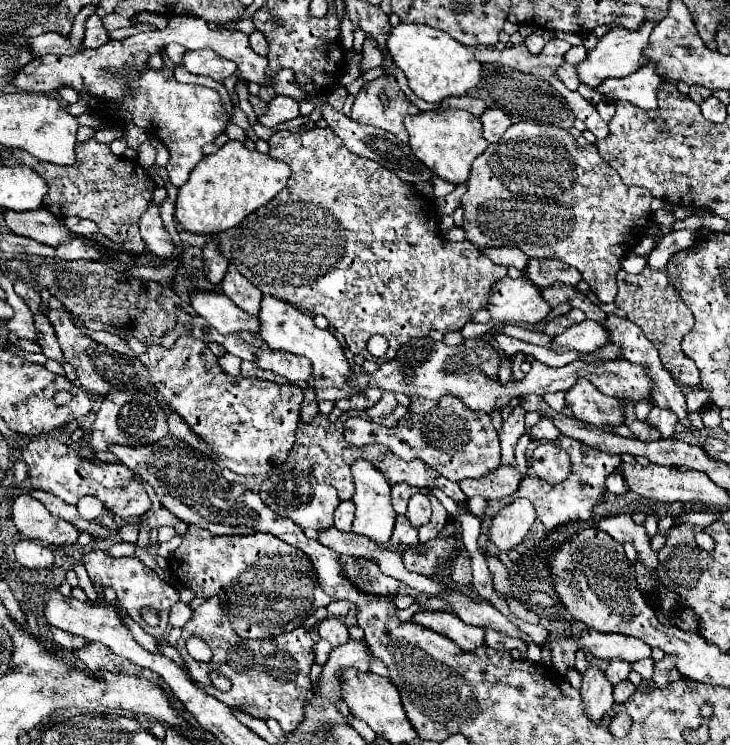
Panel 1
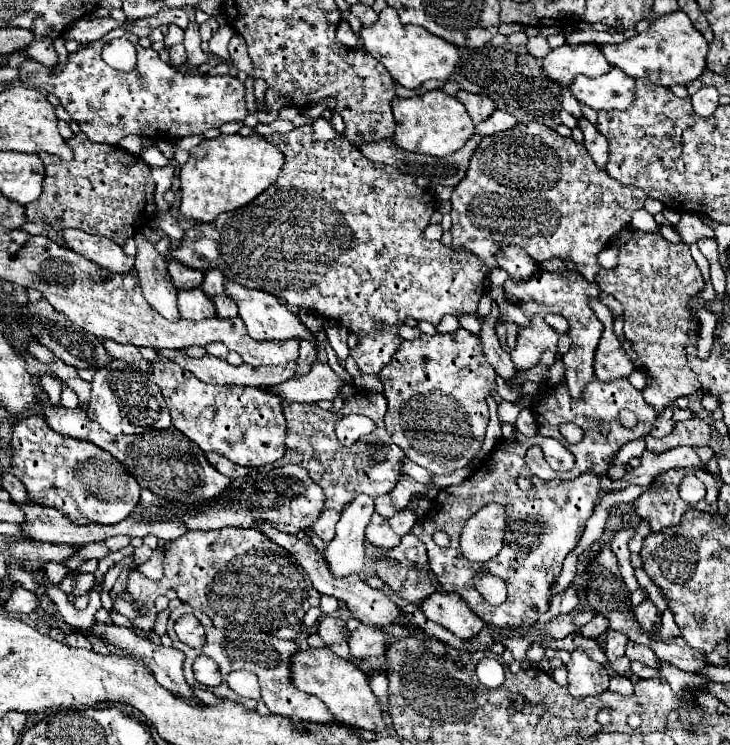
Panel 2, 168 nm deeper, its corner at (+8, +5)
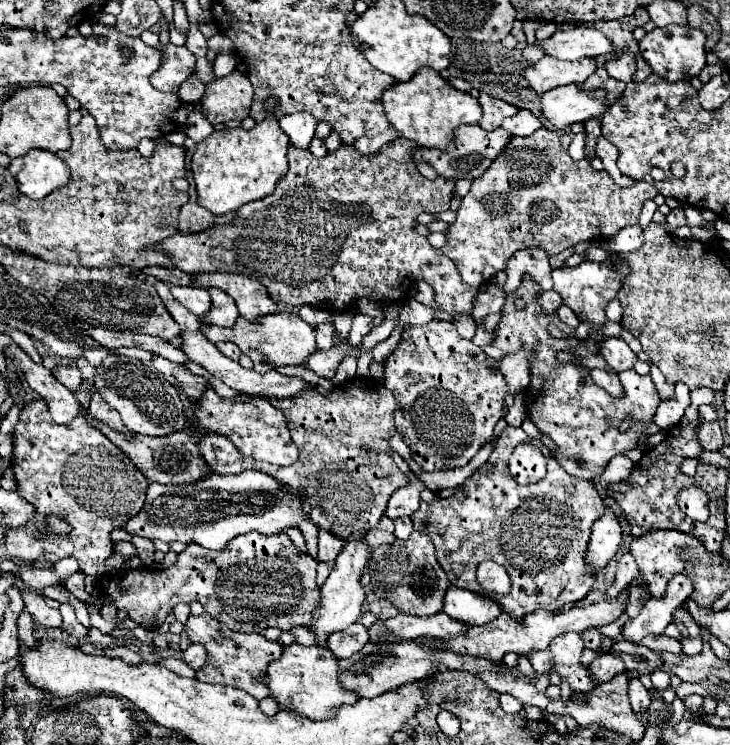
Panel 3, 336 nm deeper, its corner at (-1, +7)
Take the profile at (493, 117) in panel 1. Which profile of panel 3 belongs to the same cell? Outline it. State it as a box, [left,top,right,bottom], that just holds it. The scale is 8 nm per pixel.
[502,110,542,136]

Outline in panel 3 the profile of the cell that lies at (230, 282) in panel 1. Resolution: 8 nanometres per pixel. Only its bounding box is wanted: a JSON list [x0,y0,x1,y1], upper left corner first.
[202,288,238,328]

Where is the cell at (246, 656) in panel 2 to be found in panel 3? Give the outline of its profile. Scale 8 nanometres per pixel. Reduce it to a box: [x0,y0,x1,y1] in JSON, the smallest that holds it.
[186,616,282,700]

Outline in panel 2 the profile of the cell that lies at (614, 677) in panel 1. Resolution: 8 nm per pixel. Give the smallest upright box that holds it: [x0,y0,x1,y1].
[605,630,629,662]

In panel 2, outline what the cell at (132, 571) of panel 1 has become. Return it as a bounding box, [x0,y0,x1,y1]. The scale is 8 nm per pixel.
[113,528,321,632]

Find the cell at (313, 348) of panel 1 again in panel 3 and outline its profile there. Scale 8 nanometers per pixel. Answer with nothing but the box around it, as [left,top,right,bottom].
[192,272,276,320]

